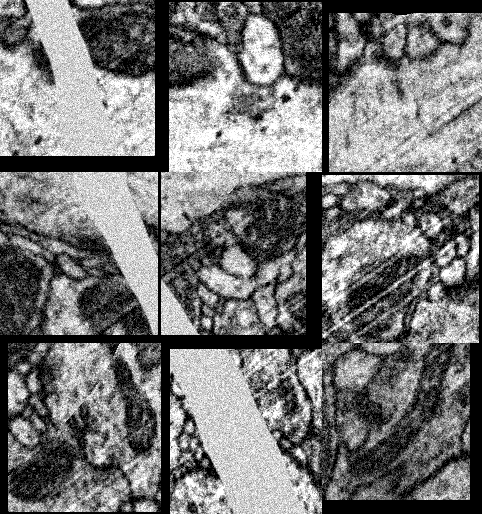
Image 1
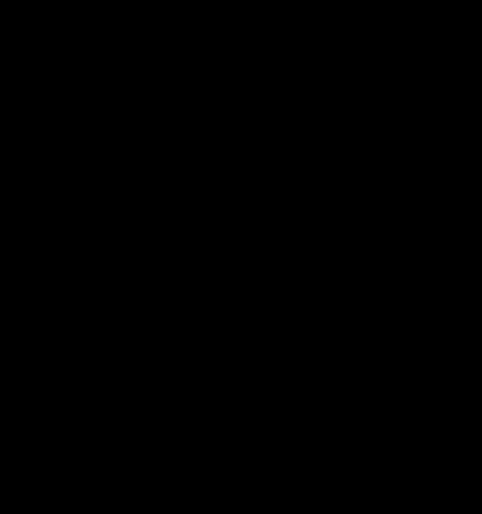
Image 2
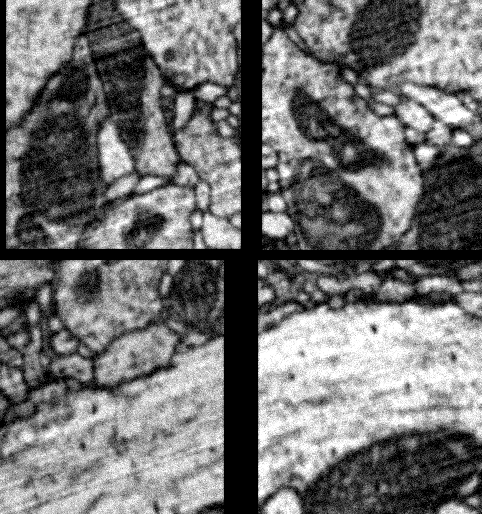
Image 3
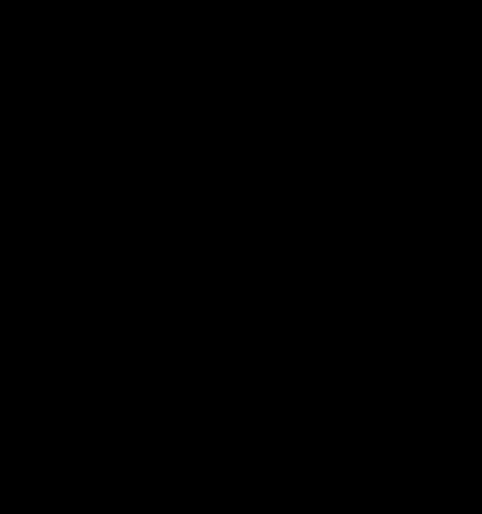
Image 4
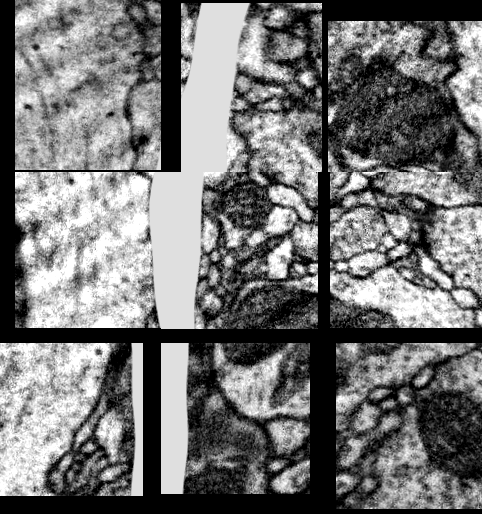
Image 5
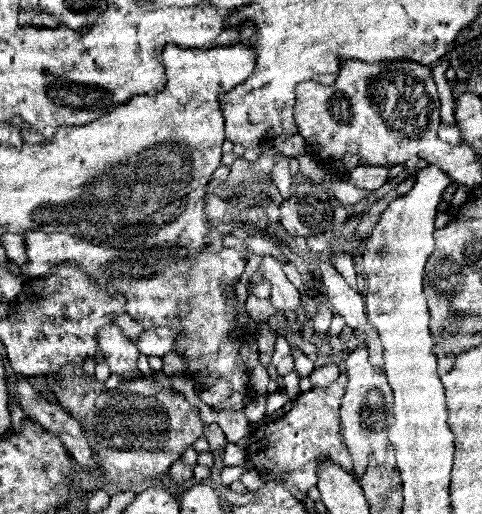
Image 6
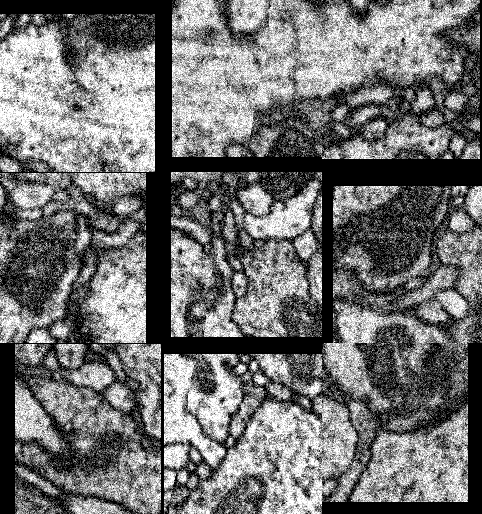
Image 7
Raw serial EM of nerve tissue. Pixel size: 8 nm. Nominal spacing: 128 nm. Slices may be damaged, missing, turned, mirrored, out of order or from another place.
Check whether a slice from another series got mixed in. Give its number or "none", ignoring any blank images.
none

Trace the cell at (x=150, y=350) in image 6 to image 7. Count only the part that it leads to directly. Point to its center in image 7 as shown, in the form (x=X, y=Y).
(x=71, y=348)

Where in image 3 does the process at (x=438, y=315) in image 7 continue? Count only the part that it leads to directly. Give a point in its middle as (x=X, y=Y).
(x=115, y=160)

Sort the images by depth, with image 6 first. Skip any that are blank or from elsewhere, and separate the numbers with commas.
6, 5, 3, 1, 7

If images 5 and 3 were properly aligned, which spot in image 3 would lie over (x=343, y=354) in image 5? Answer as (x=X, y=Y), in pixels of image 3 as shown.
(x=337, y=152)

